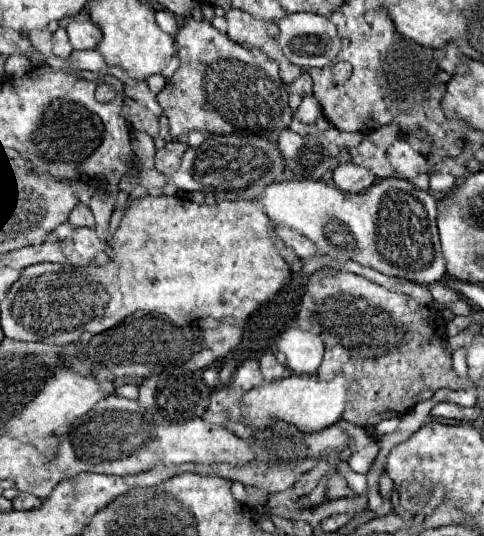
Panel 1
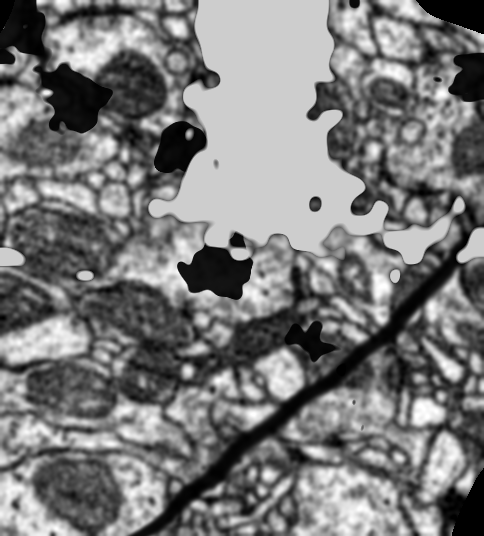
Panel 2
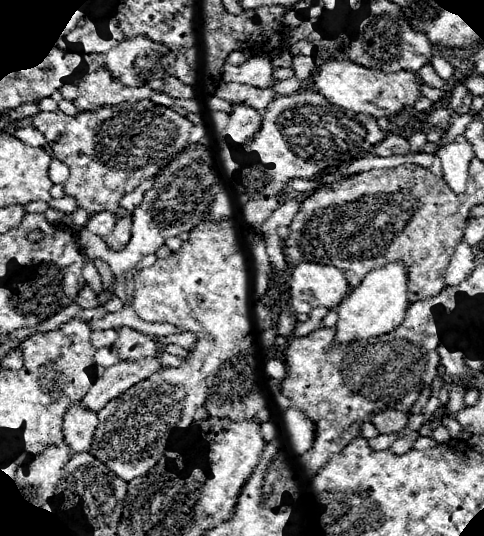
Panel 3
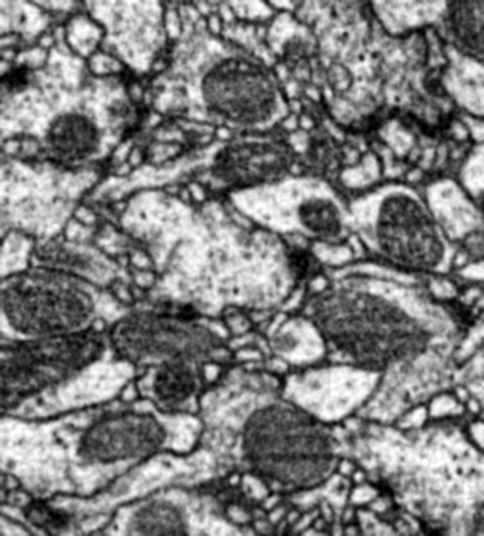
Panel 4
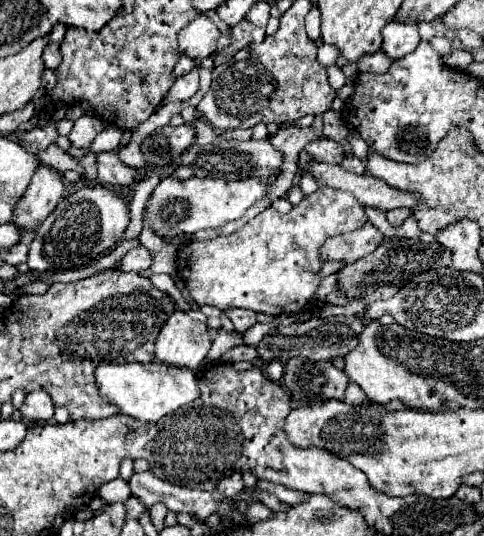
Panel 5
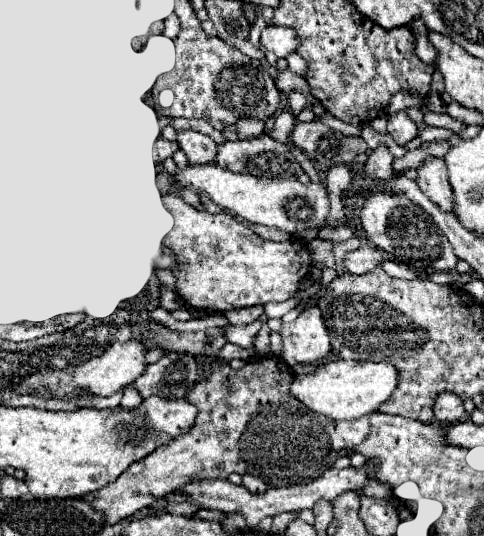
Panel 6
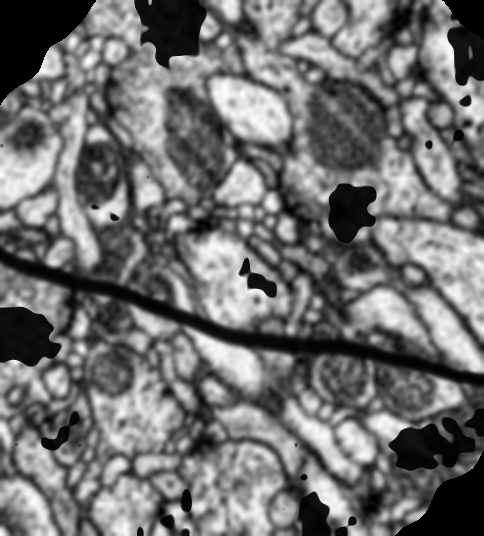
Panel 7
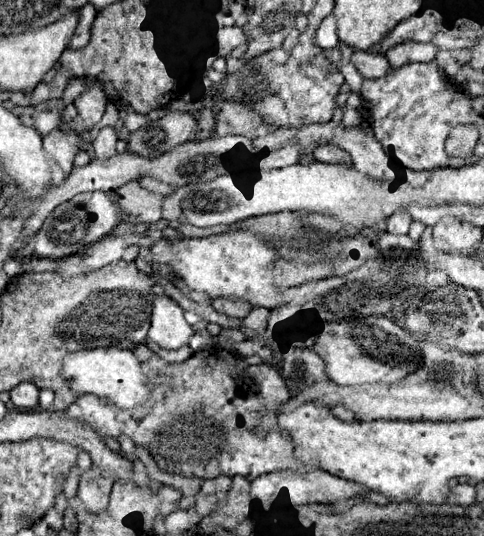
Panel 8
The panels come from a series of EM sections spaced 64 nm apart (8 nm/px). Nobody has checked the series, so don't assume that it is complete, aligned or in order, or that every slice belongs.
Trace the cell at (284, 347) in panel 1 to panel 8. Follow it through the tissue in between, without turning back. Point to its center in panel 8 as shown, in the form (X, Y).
(168, 330)

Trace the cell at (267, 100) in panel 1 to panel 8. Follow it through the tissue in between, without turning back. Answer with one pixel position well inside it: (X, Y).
(295, 96)

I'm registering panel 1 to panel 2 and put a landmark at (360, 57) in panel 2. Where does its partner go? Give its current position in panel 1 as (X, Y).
(266, 22)

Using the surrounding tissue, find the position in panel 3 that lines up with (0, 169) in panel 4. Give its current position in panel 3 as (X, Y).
(6, 363)

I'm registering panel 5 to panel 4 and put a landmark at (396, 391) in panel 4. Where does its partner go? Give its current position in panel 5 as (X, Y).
(87, 391)

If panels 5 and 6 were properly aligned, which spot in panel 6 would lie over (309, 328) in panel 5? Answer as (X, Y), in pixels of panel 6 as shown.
(174, 328)

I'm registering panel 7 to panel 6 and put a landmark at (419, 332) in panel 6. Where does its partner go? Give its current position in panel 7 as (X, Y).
(170, 101)

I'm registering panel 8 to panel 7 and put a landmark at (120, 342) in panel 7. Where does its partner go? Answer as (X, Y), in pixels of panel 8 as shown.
(234, 111)

